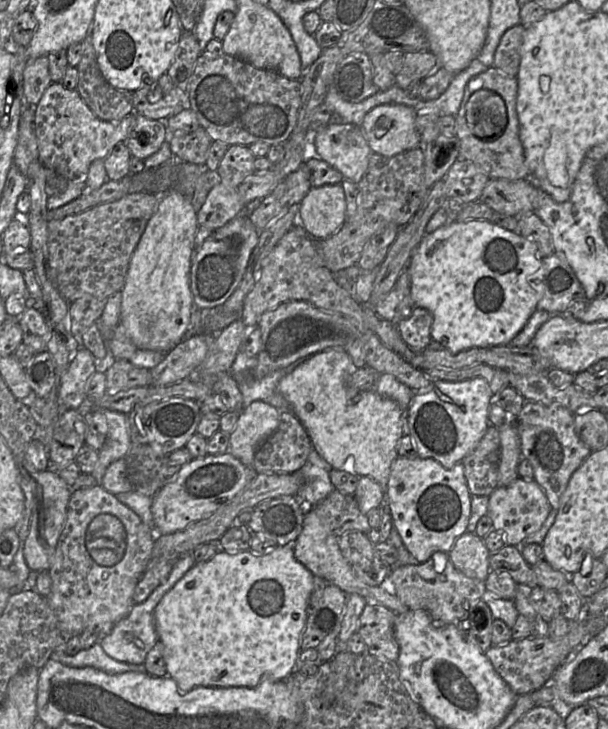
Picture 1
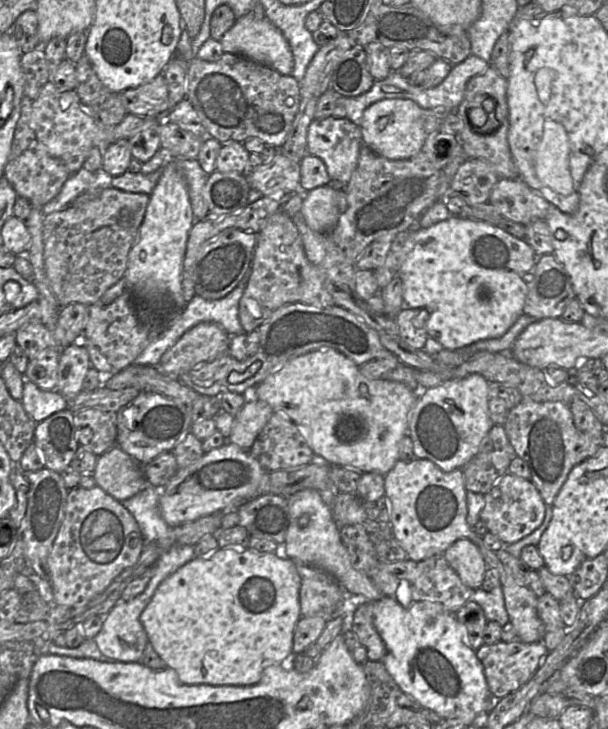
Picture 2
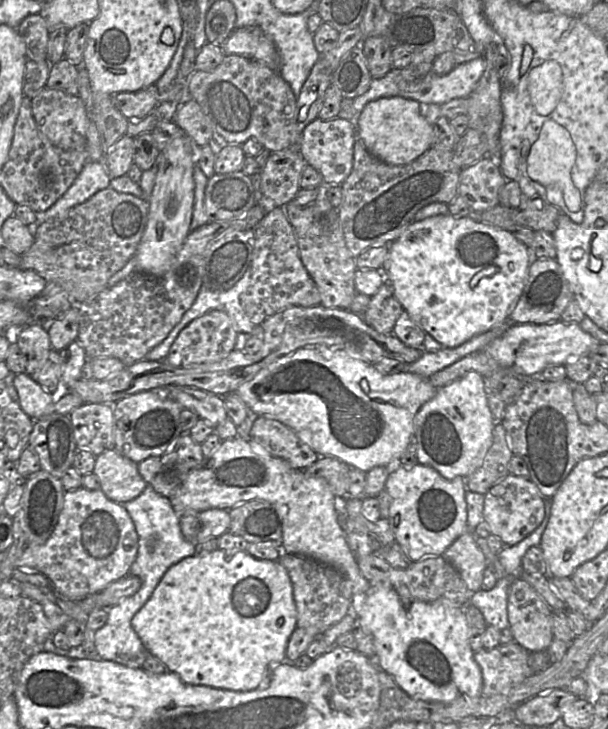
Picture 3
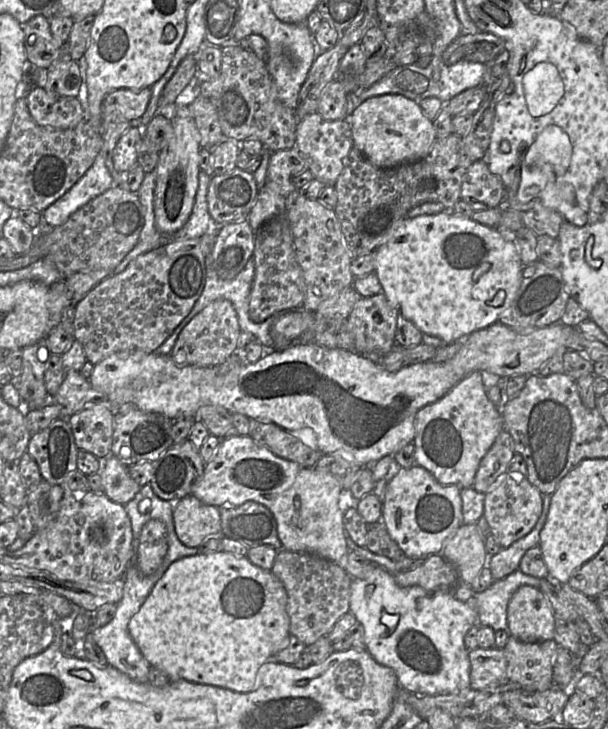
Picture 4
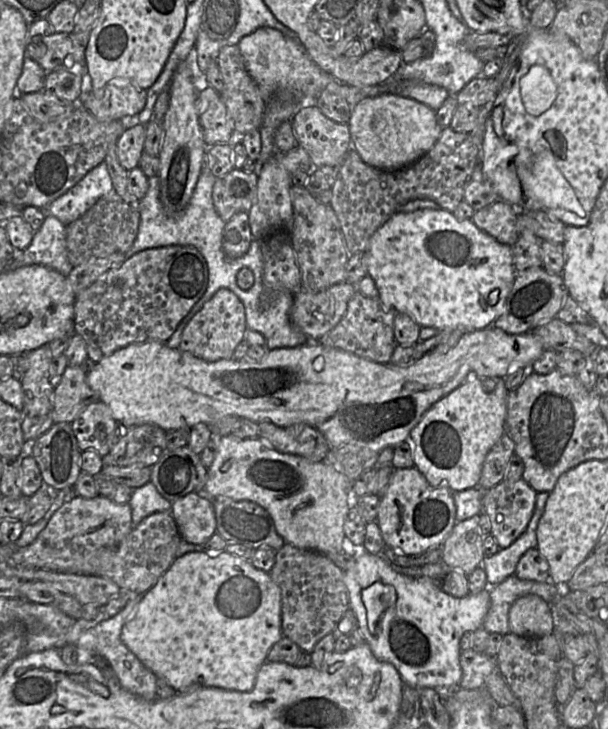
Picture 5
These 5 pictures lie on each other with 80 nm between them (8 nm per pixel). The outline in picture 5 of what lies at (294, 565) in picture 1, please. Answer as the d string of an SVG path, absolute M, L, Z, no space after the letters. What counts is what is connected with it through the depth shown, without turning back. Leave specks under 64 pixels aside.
M227 551L189 552L176 558L156 584L142 595L137 611L122 627L120 637L127 648L146 668L153 672L157 678L165 680L176 692L185 692L190 688L201 687L249 692L255 685L258 670L267 661L270 649L283 637L281 600L281 590L271 578L270 573L257 569L250 561Z

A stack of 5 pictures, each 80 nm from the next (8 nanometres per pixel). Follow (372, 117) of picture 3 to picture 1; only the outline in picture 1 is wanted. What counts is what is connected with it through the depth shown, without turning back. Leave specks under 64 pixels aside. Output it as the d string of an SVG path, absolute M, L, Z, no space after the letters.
M382 104L374 107L364 117L361 129L373 153L391 157L421 145L416 127L418 111L405 104Z

